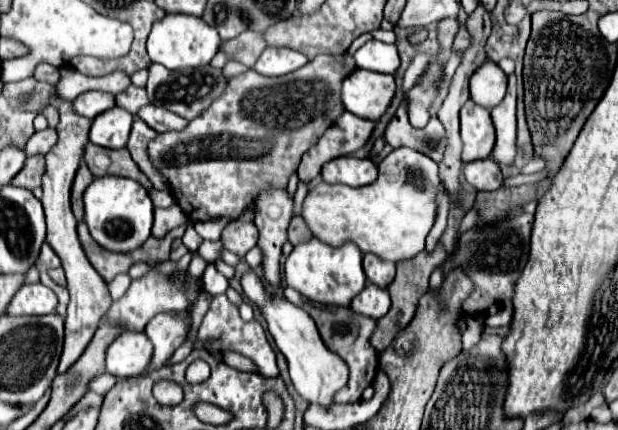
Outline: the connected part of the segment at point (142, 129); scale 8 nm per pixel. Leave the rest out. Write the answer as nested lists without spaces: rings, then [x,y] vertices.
[[[138,117],[134,119],[132,125],[132,133],[130,133],[130,141],[128,141],[128,151],[132,153],[134,163],[140,167],[140,171],[150,179],[152,187],[156,189],[170,189],[168,179],[152,165],[152,159],[148,155],[148,143],[156,137],[156,133]]]

